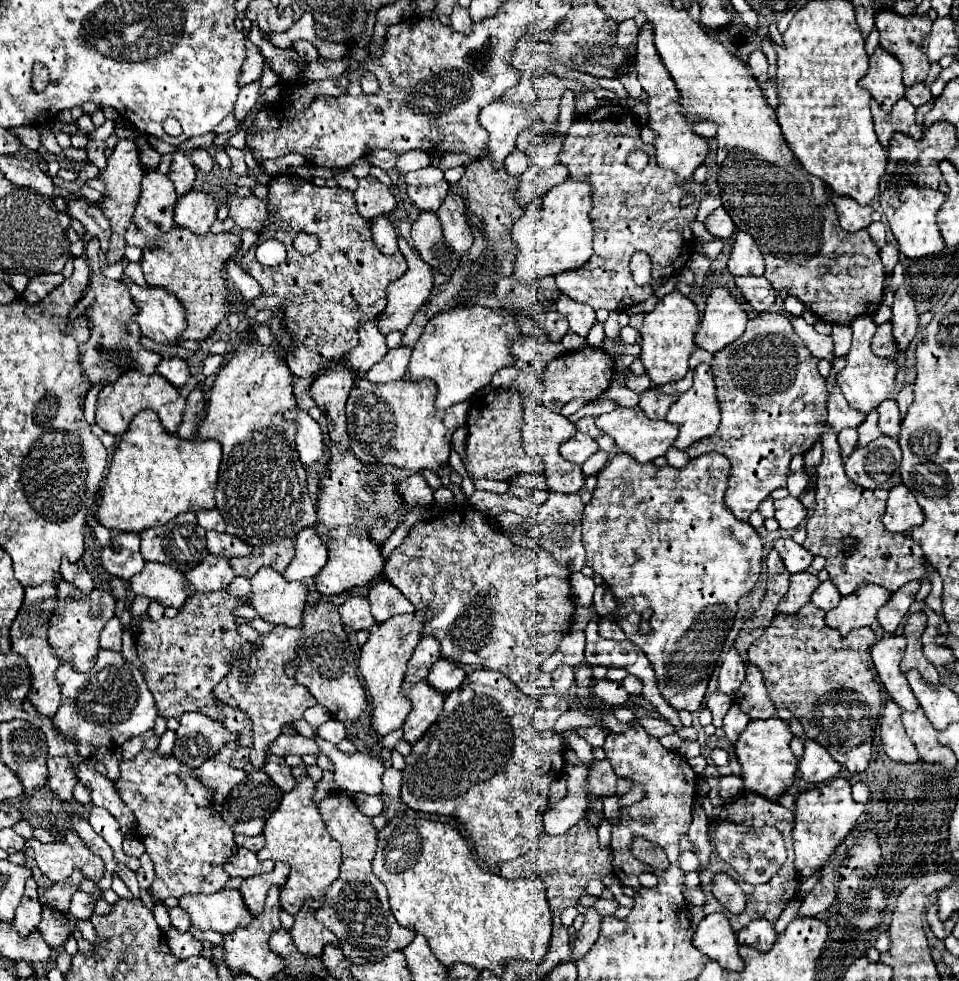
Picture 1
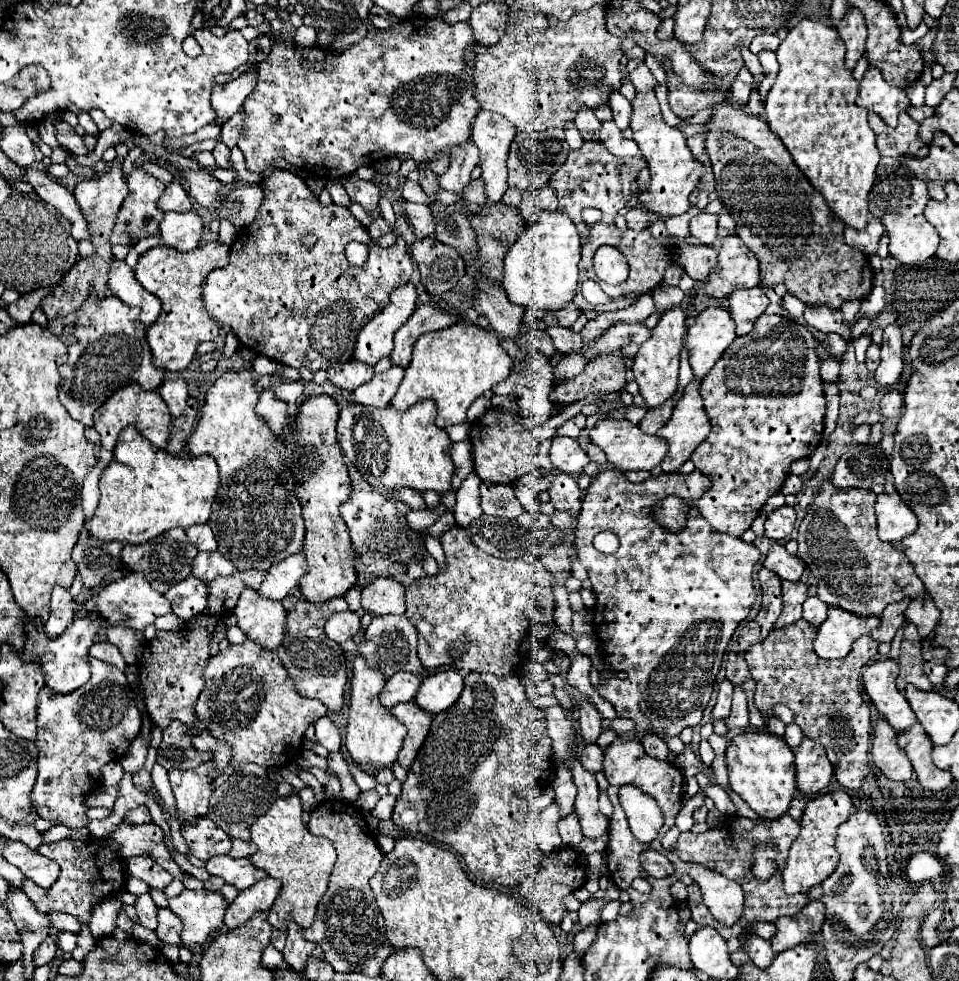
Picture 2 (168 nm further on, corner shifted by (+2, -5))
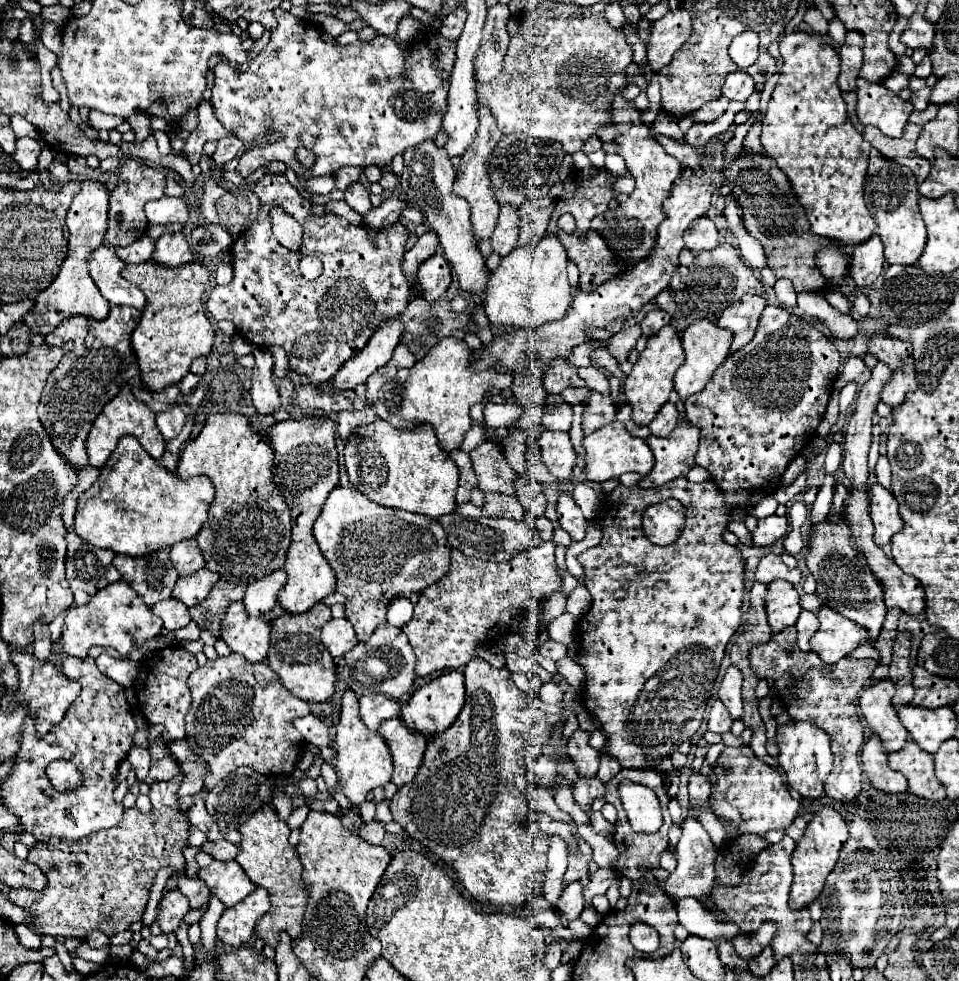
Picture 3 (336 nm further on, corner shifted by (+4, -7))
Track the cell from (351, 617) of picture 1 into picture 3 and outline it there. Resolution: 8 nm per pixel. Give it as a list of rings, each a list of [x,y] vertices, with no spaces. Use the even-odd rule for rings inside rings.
[[[342,617],[342,619],[330,619],[322,627],[322,643],[328,647],[328,651],[334,657],[340,657],[348,649],[352,649],[358,643],[358,639],[354,635],[352,623]]]

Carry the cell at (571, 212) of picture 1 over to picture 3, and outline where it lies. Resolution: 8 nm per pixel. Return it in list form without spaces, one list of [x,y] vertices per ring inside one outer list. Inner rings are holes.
[[[548,233],[538,245],[524,245],[502,257],[500,267],[492,271],[484,311],[492,323],[504,323],[512,327],[540,327],[548,321],[560,321],[566,317],[572,305],[572,289],[568,281],[568,253],[562,249],[562,241]]]

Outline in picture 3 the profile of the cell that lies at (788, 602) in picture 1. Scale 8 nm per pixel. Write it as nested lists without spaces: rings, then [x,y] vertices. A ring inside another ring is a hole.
[[[782,579],[768,585],[766,615],[772,627],[772,633],[780,633],[784,627],[790,627],[796,623],[802,611],[798,601],[800,601],[800,593],[794,589],[794,585],[784,583]]]

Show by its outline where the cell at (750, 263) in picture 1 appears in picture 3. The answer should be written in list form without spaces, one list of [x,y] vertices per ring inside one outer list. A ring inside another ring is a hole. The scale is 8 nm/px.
[[[722,243],[712,251],[702,251],[696,255],[696,261],[690,267],[690,273],[686,279],[686,287],[696,307],[700,311],[706,311],[710,317],[722,315],[722,309],[736,303],[742,295],[746,293],[762,295],[762,289],[764,289],[762,283],[754,277],[754,271],[742,261],[738,249],[728,243]]]

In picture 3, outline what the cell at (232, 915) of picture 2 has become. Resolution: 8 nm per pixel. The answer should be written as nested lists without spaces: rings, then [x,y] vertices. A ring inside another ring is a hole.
[[[256,887],[244,901],[240,901],[234,907],[224,909],[222,917],[218,919],[218,939],[226,945],[238,947],[246,943],[252,933],[256,921],[268,913],[270,909],[270,897],[264,887]]]

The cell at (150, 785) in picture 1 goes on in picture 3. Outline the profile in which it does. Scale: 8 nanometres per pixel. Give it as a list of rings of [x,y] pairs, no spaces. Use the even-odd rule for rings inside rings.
[[[196,801],[194,803],[194,813],[188,813],[188,815],[190,815],[190,823],[194,827],[198,827],[206,835],[208,843],[216,843],[218,839],[222,839],[222,833],[218,831],[218,827],[214,825],[212,817],[208,815],[208,811],[204,807],[204,801]]]

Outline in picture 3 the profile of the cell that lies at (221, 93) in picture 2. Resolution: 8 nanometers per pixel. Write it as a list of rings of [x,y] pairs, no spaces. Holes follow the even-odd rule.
[[[202,101],[198,105],[198,127],[196,131],[188,137],[186,145],[184,145],[184,153],[188,153],[188,161],[192,165],[196,165],[202,157],[202,145],[206,141],[216,141],[222,137],[232,135],[214,115],[214,107],[210,101]]]

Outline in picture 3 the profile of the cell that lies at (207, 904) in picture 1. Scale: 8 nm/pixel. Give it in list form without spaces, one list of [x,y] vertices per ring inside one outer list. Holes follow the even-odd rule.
[[[178,889],[166,893],[162,897],[160,913],[158,913],[158,925],[160,925],[160,929],[164,933],[176,933],[188,911],[190,911],[188,897],[184,897]]]

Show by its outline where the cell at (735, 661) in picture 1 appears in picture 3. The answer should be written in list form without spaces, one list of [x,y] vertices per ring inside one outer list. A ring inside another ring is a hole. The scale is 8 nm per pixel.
[[[716,699],[710,709],[710,715],[708,715],[708,731],[722,735],[722,733],[730,731],[730,725],[732,725],[730,713],[726,711],[726,707],[722,707],[722,701]]]

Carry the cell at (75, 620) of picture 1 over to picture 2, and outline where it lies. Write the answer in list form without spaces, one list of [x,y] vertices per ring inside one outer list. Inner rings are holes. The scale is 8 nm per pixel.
[[[86,615],[86,617],[78,617],[74,619],[74,623],[60,635],[56,637],[56,641],[48,641],[48,637],[44,637],[42,629],[30,629],[26,633],[26,643],[24,643],[24,661],[40,661],[42,673],[44,673],[44,685],[52,691],[52,693],[72,693],[74,689],[82,687],[88,677],[90,677],[90,669],[88,669],[88,649],[94,643],[94,637],[98,635],[98,631],[102,629],[102,623],[98,617]]]

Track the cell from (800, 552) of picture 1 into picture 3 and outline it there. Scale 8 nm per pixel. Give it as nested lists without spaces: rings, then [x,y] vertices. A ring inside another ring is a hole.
[[[770,553],[770,555],[766,555],[766,557],[760,559],[760,565],[756,569],[756,581],[760,581],[760,583],[772,583],[776,579],[784,579],[784,581],[796,585],[802,579],[802,575],[800,575],[800,569],[786,567],[782,563],[780,555]]]

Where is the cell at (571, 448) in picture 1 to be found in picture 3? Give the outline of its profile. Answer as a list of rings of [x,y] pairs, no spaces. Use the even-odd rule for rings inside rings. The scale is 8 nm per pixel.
[[[544,431],[540,435],[540,449],[542,449],[542,463],[548,471],[558,479],[566,481],[572,477],[572,469],[576,467],[576,451],[570,443],[568,433],[560,431]]]

